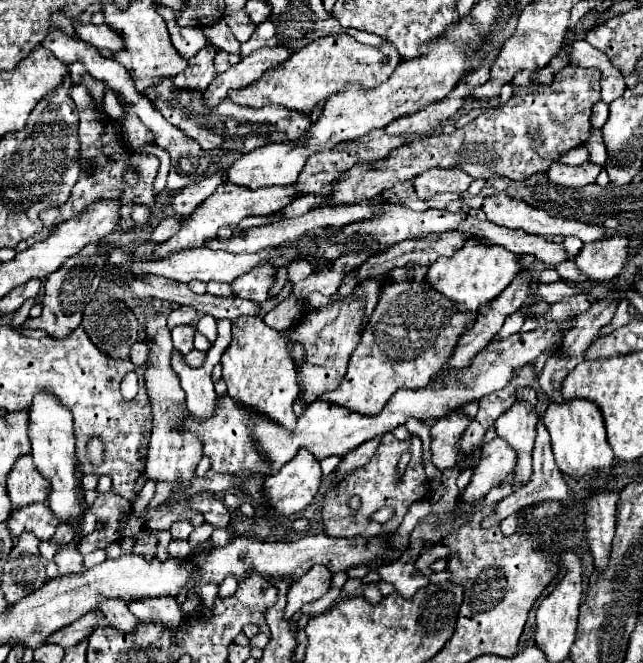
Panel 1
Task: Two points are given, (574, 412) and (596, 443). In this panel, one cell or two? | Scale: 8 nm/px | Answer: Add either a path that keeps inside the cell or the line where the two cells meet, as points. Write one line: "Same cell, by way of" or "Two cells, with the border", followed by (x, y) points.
Same cell, by way of (584, 414), (592, 443)

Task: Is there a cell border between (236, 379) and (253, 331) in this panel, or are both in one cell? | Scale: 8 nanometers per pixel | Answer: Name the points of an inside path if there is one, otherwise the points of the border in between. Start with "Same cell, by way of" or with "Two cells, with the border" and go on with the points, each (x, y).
Same cell, by way of (238, 364), (244, 355)

